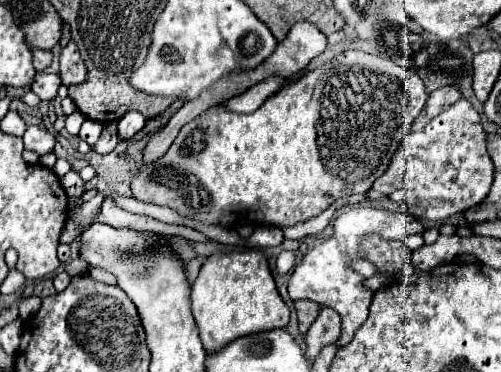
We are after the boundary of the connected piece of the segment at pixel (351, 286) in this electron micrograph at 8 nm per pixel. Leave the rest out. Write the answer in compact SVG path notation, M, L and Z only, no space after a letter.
M366 206L348 208L346 212L340 212L340 216L334 220L334 234L326 242L312 248L302 258L302 262L294 268L290 284L288 284L290 298L292 300L312 300L326 308L336 310L342 318L342 332L340 332L340 338L334 342L334 346L336 348L348 346L348 342L354 336L354 332L358 330L358 326L366 320L368 308L372 302L372 292L362 288L364 278L350 268L350 260L362 258L358 252L362 236L366 236L370 232L378 232L380 236L392 240L392 238L406 238L410 234L420 234L420 230L424 230L422 220L418 220L410 214L394 214L388 210L366 208Z

